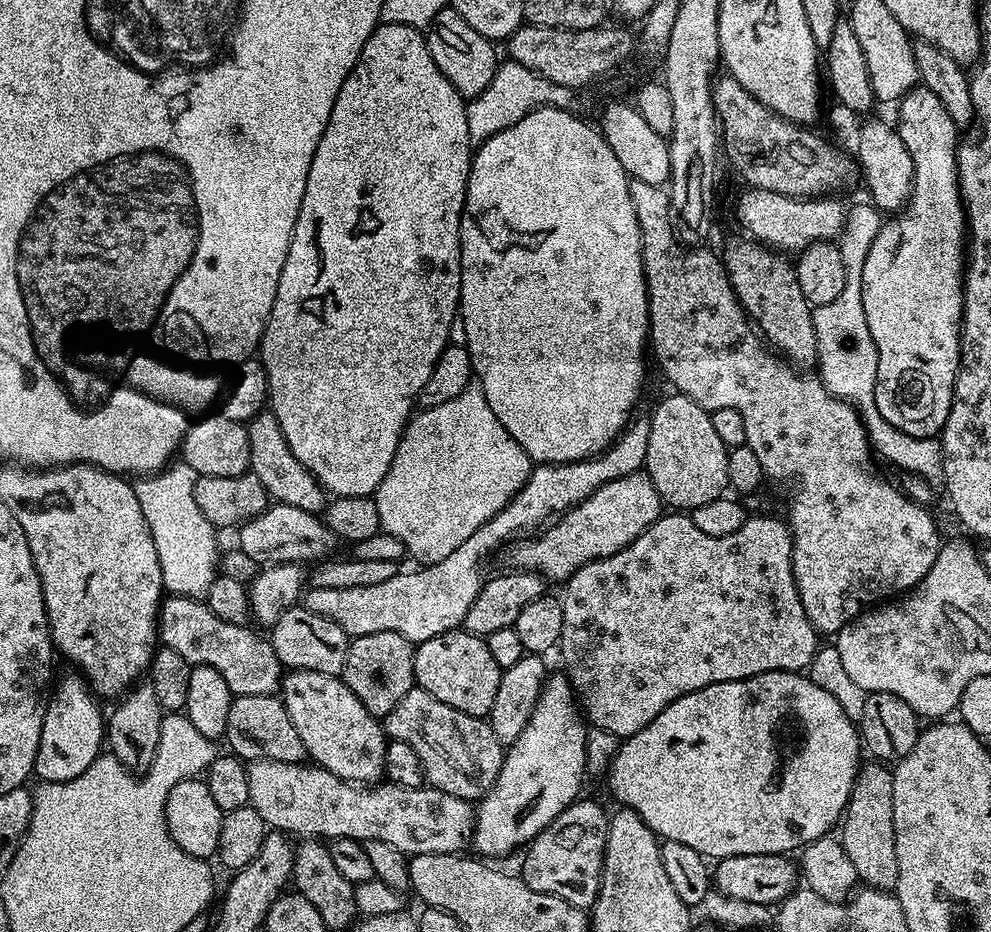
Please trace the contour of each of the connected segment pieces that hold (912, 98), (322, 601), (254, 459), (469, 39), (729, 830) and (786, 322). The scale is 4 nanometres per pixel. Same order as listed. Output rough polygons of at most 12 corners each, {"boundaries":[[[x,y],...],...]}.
{"boundaries":[[[898,102],[912,192],[862,266],[878,414],[943,433],[960,368],[958,129]],[[651,422],[611,447],[535,465],[450,558],[378,586],[309,587],[303,607],[350,638],[413,645],[459,629],[484,560],[645,465]],[[271,410],[246,427],[250,470],[278,504],[323,513],[324,488]],[[445,6],[427,29],[434,66],[460,96],[490,86],[493,41]],[[798,672],[621,743],[615,803],[705,858],[841,823],[862,741]],[[751,238],[722,252],[734,294],[785,360],[812,366],[793,261]]]}

